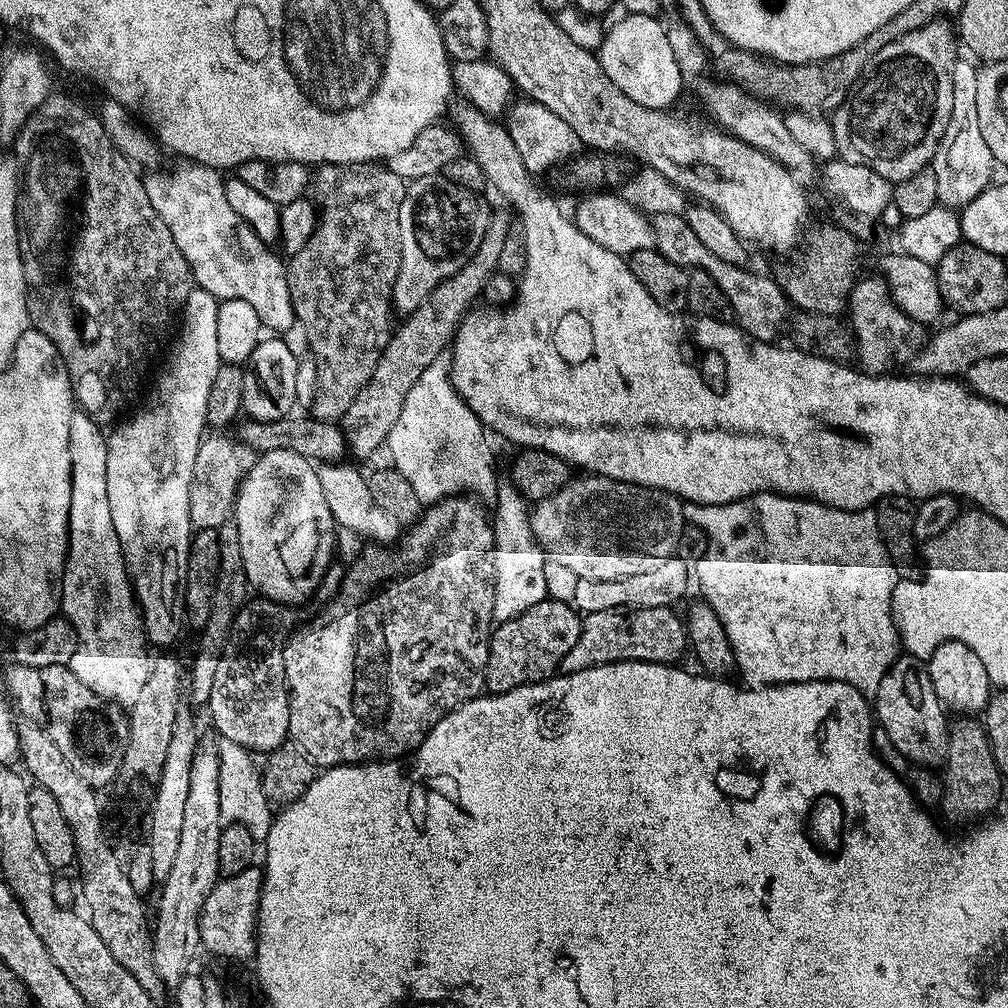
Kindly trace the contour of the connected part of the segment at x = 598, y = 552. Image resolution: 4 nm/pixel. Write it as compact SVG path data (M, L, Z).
M581 476L584 476L581 480L569 480L566 486L562 486L562 490L550 494L545 500L535 501L531 509L532 532L551 559L574 570L579 580L614 582L618 578L630 578L630 574L646 574L646 570L658 566L658 562L676 555L678 538L685 525L680 497L666 490L612 480L609 476Z

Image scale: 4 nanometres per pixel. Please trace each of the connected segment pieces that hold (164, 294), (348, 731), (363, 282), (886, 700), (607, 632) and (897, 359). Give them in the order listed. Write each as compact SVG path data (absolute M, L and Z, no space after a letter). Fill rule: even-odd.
M53 94L46 102L42 102L39 110L30 117L20 128L14 141L14 159L18 165L18 175L22 181L22 187L16 197L16 214L20 229L20 257L24 267L24 282L28 286L28 319L31 327L36 328L58 350L58 354L64 359L64 365L68 371L68 377L72 383L72 395L79 411L84 412L90 419L97 422L104 420L115 421L120 411L132 400L152 355L160 348L172 319L177 319L178 313L183 309L189 292L194 284L190 279L188 263L178 250L178 242L174 242L174 234L158 218L158 210L150 206L150 198L146 198L144 180L136 177L137 169L123 156L114 154L114 149L106 130L100 125L100 117L95 111L83 108L76 100L68 96Z
M459 494L455 496L447 496L444 499L429 504L423 509L422 515L415 524L411 525L401 535L395 546L385 546L383 544L372 544L365 547L360 556L352 564L347 565L344 573L344 581L338 590L338 594L329 604L323 605L319 610L320 613L313 618L312 621L301 623L291 636L287 637L284 642L284 681L288 683L288 701L290 702L290 726L288 734L290 739L298 746L302 746L302 750L306 750L306 754L316 763L317 769L327 770L330 768L340 768L344 764L367 764L369 762L383 762L386 760L396 760L397 758L407 757L409 754L415 753L416 749L424 739L428 737L428 731L439 722L439 720L453 712L454 709L465 704L468 700L475 700L477 696L485 691L484 679L486 678L486 666L488 665L488 641L492 639L494 631L494 621L492 611L494 610L494 550L496 543L494 542L494 534L492 533L492 520L484 513L484 508L475 499L467 500L467 495Z
M376 162L359 166L325 164L319 172L320 177L314 180L314 200L318 205L316 228L302 250L291 253L286 271L292 309L299 327L304 327L307 351L317 364L317 392L310 414L316 419L336 422L346 414L358 390L366 386L370 374L374 374L380 352L393 335L392 284L400 269L398 210L406 182Z
M907 654L897 656L896 661L886 670L874 697L874 716L888 736L895 751L916 766L943 765L948 754L948 733L950 720L944 717L946 708L938 694L923 659Z
M615 608L587 613L580 626L578 642L574 642L570 654L562 658L560 672L567 674L627 660L675 665L690 641L685 621L674 613L672 608Z
M883 275L857 279L848 296L847 319L854 337L854 352L860 356L859 367L869 374L888 374L899 364L907 365L926 343L925 325L910 318L894 302L888 281Z

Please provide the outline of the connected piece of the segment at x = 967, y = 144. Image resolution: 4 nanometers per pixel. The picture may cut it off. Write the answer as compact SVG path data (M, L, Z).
M957 59L952 71L954 106L950 110L950 122L946 126L940 145L936 148L936 157L930 165L938 182L937 201L943 207L953 210L963 209L964 205L978 198L978 194L982 194L982 190L986 190L994 180L994 161L989 148L986 147L986 141L982 138L982 129L978 127L978 106L974 106L977 65L971 59L968 60Z

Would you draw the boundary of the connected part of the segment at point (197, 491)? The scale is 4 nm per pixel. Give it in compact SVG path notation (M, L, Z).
M211 434L205 435L198 446L198 454L194 458L194 466L190 474L190 522L193 529L215 528L218 529L228 522L234 514L236 504L236 495L240 489L244 476L252 465L256 462L257 453L237 439L231 440L230 437L224 436L228 434Z

